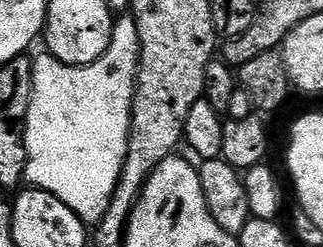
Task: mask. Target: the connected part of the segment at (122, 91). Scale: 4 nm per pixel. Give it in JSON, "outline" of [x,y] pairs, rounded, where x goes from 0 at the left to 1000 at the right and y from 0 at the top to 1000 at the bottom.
{"outline":[[[378,65],[353,93],[337,194],[279,267],[201,267],[149,211],[102,239],[105,352],[87,470],[74,498],[80,567],[80,717],[96,757],[173,794],[251,899],[300,907],[334,858],[341,798],[365,741],[396,615],[402,466],[415,453],[415,372],[427,328],[427,93],[412,69]]]}

